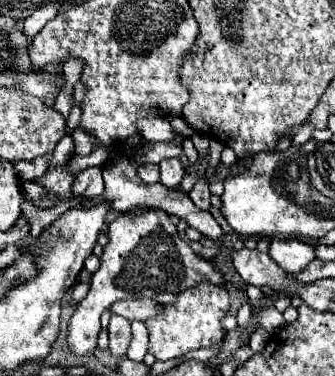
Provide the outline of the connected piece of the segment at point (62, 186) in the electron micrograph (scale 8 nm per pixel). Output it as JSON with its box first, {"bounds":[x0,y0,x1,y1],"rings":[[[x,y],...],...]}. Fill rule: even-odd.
{"bounds":[39,166,73,200],"rings":[[[67,166],[47,170],[47,174],[39,180],[39,184],[43,184],[51,194],[55,194],[55,196],[61,198],[61,200],[67,200],[67,198],[69,198],[71,182],[73,182],[73,176],[69,174]]]}

